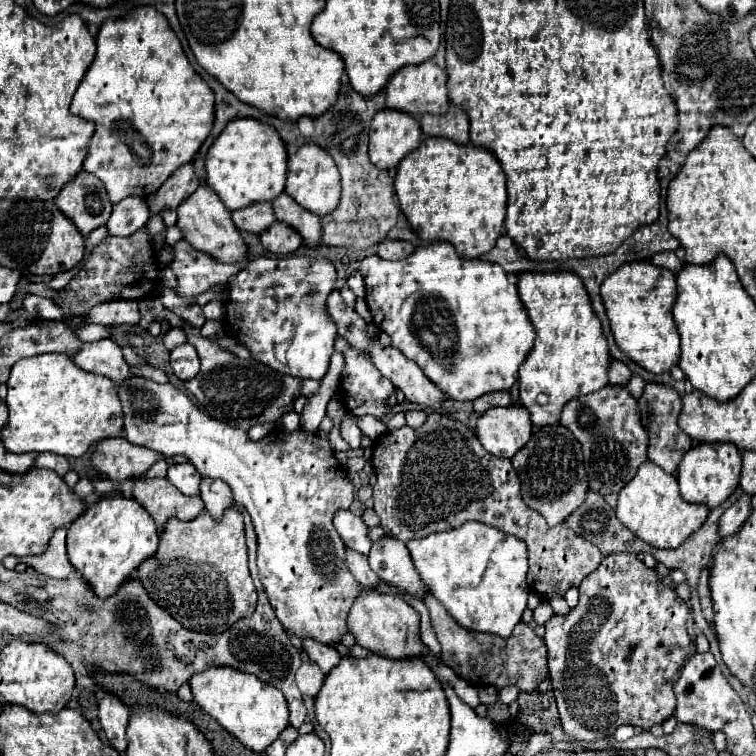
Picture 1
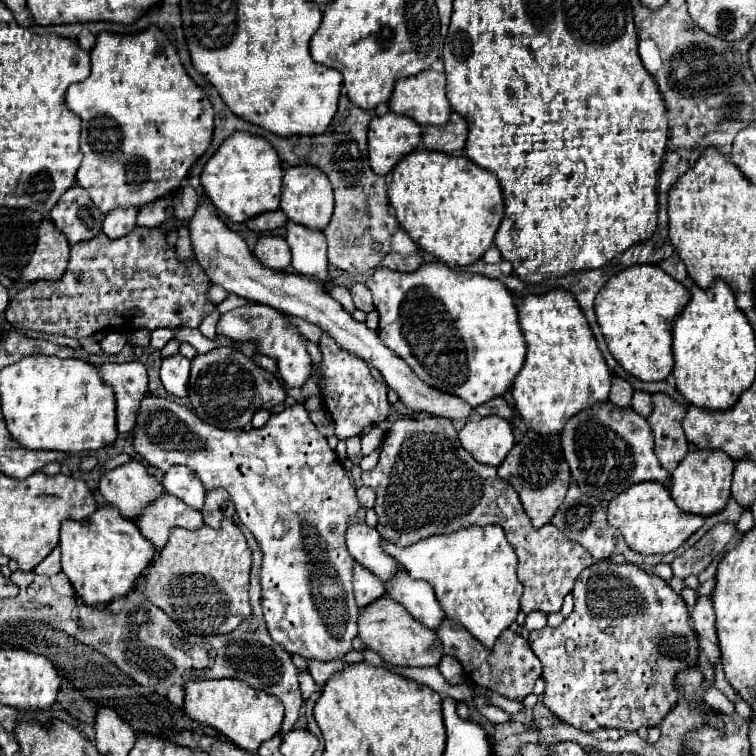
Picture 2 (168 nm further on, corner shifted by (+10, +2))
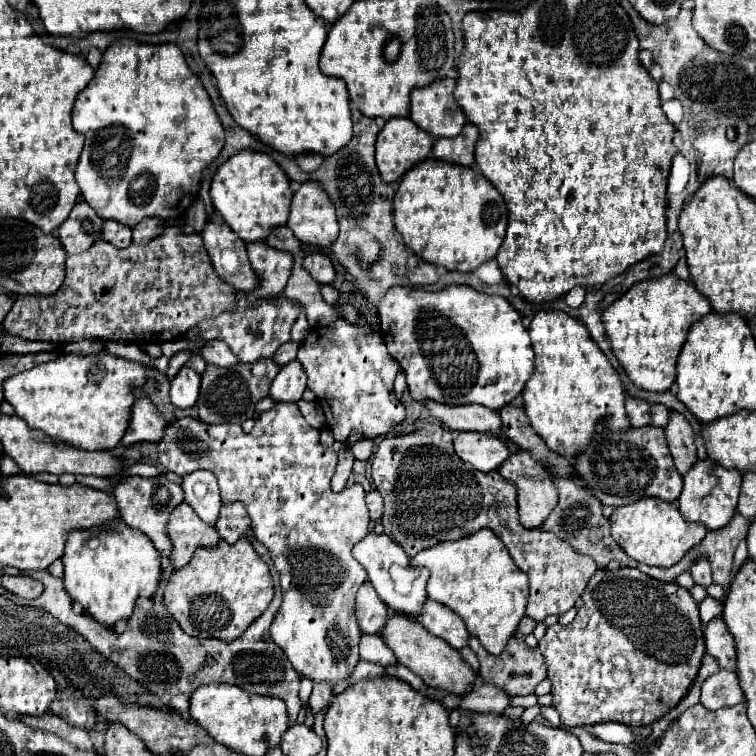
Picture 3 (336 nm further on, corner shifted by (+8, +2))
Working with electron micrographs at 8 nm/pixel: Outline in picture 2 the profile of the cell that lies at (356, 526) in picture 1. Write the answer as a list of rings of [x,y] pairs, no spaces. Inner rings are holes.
[[[354,523],[348,527],[346,543],[350,555],[362,563],[372,575],[376,575],[382,583],[392,581],[392,577],[400,571],[398,563],[380,547],[380,533],[364,523]]]

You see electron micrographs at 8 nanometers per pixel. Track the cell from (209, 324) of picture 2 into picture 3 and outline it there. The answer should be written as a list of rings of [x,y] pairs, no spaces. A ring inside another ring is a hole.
[[[208,341],[208,343],[204,343],[202,357],[206,359],[206,363],[218,365],[218,367],[232,367],[234,363],[238,363],[238,359],[234,357],[234,353],[230,351],[230,347],[224,341]]]

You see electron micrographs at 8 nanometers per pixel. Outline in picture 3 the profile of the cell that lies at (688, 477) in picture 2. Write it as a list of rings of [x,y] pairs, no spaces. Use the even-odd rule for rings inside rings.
[[[696,461],[696,465],[684,475],[684,487],[678,497],[678,509],[686,521],[704,523],[706,529],[720,529],[736,513],[742,473],[738,469],[724,469],[712,461]]]

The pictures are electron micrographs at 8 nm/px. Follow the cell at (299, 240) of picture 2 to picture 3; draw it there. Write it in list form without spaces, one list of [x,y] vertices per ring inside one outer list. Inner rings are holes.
[[[310,251],[304,255],[304,269],[312,275],[312,279],[316,279],[318,283],[332,283],[334,281],[334,265],[330,261],[328,255],[320,253],[320,251]]]

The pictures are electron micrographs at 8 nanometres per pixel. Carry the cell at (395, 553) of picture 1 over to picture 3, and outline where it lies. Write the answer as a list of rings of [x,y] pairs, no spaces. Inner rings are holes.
[[[428,599],[426,605],[422,605],[418,621],[426,627],[426,631],[434,633],[436,637],[442,637],[454,649],[462,649],[468,643],[470,635],[466,631],[464,621],[458,615],[454,615],[450,609],[446,609],[446,605],[442,603]]]

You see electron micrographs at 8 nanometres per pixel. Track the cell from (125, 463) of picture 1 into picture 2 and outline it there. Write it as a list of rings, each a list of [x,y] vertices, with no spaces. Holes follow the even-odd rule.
[[[136,459],[108,471],[100,481],[98,491],[104,501],[120,509],[120,515],[130,521],[136,521],[152,501],[166,493],[162,483],[150,477],[146,467]]]

